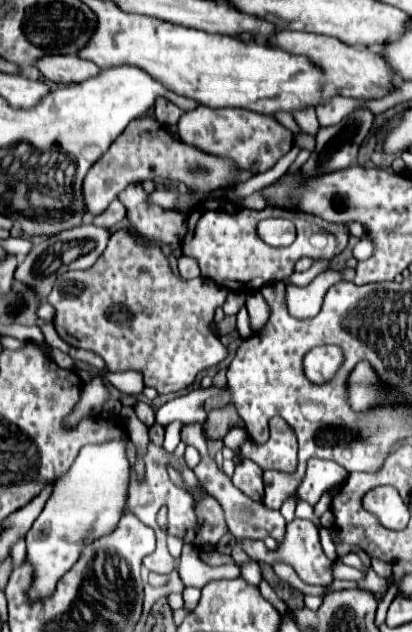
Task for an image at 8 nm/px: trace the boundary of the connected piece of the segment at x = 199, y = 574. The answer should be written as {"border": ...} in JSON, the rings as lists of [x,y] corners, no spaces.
{"border":[[[184,544],[179,561],[179,574],[185,587],[194,586],[203,588],[211,580],[233,580],[239,576],[237,564],[227,566],[207,566],[199,560],[195,546]]]}

